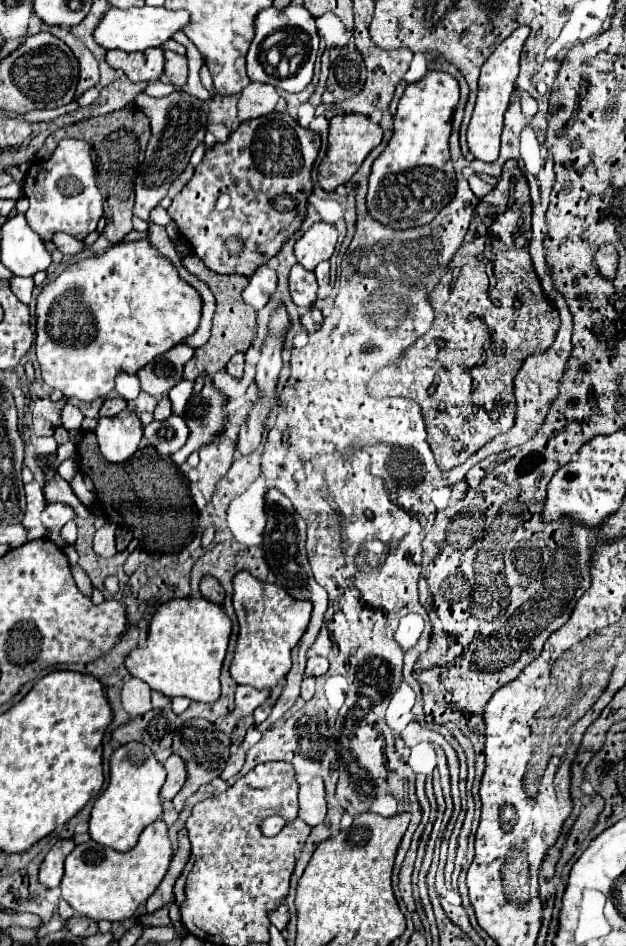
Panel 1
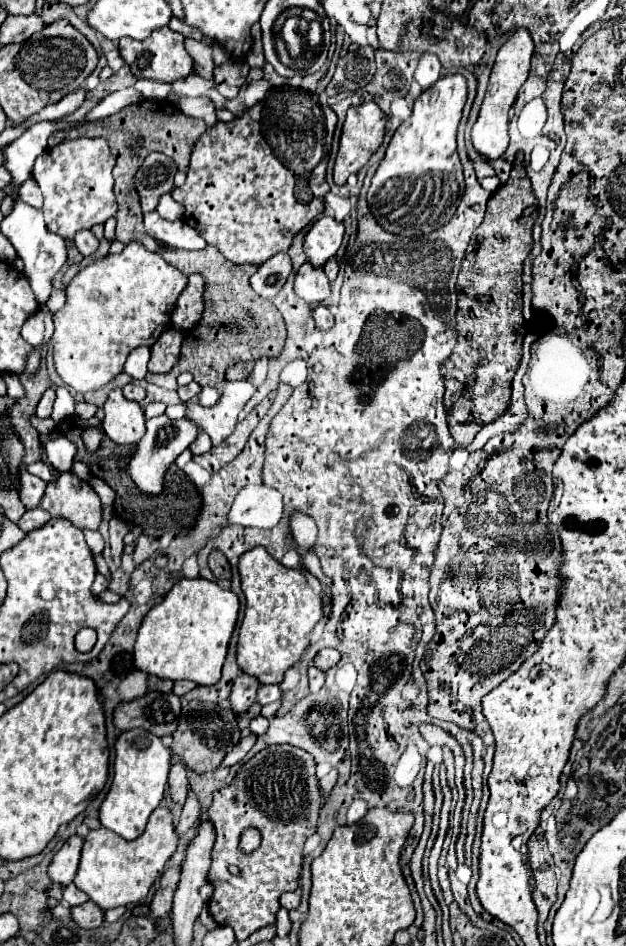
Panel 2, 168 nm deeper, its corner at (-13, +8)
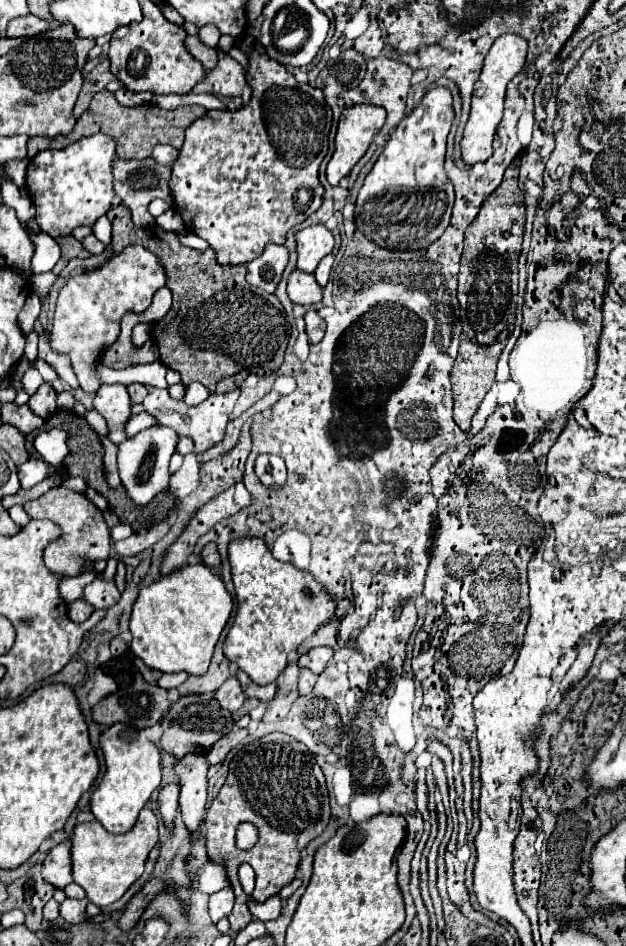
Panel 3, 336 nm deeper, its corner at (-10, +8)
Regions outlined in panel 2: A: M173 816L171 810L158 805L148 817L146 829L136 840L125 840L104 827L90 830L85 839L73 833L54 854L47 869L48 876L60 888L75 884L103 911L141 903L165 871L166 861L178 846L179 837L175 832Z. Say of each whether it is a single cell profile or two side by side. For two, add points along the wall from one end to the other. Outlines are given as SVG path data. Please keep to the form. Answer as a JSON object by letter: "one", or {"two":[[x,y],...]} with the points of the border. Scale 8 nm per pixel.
{"A":{"two":[[84,839],[79,861],[73,882]]}}

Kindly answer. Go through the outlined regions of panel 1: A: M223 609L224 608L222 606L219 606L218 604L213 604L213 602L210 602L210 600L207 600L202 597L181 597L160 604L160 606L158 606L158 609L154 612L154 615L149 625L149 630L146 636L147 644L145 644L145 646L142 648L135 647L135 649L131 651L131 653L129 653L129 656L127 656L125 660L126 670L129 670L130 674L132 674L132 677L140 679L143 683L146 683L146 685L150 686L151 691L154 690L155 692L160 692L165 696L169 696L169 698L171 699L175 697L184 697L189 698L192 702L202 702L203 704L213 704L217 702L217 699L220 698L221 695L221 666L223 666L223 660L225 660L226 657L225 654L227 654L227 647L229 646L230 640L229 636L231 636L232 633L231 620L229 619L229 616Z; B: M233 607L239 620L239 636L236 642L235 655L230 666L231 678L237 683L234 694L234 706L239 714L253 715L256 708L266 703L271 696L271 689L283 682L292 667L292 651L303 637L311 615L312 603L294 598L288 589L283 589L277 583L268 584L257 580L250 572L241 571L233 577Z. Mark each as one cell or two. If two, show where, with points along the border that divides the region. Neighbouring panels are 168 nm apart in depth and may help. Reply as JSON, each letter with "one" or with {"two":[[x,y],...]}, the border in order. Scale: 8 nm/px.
{"A":"one","B":{"two":[[238,685],[248,684],[259,689],[270,689]]}}

